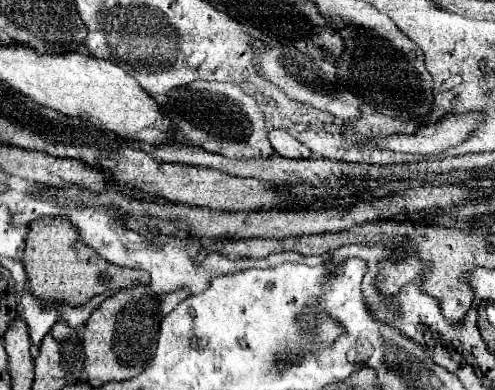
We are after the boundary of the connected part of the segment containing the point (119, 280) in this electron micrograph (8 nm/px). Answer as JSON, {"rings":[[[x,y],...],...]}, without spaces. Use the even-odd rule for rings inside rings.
{"rings":[[[48,216],[32,220],[32,224],[28,226],[22,262],[28,272],[28,288],[34,296],[38,296],[42,302],[58,300],[70,306],[86,304],[86,300],[96,294],[128,288],[136,282],[146,284],[146,280],[150,280],[148,272],[126,270],[116,264],[108,264],[100,260],[96,252],[84,248],[84,244],[80,244],[80,234],[76,232],[76,226],[68,220],[68,216]]]}

